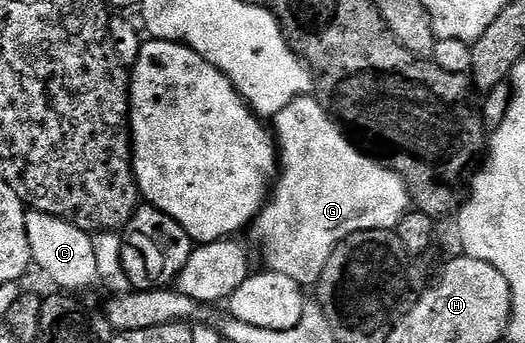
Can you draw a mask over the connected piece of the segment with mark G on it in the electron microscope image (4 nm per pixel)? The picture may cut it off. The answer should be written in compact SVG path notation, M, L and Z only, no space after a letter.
M316 97L297 98L291 104L287 104L287 108L283 108L283 112L279 112L276 118L272 119L271 130L275 135L279 151L279 173L271 187L271 200L266 201L265 205L261 207L261 211L257 213L256 218L253 219L251 231L253 230L258 244L261 245L261 254L265 257L266 262L264 265L268 269L279 272L283 276L291 276L291 280L295 280L302 288L313 288L320 282L323 276L323 268L327 268L327 260L331 260L331 252L335 252L335 248L344 238L349 238L352 234L358 234L364 230L393 230L399 224L399 220L411 208L409 190L395 170L389 170L382 166L377 159L370 158L368 154L358 150L347 137L346 131L338 125L332 114L323 109Z

